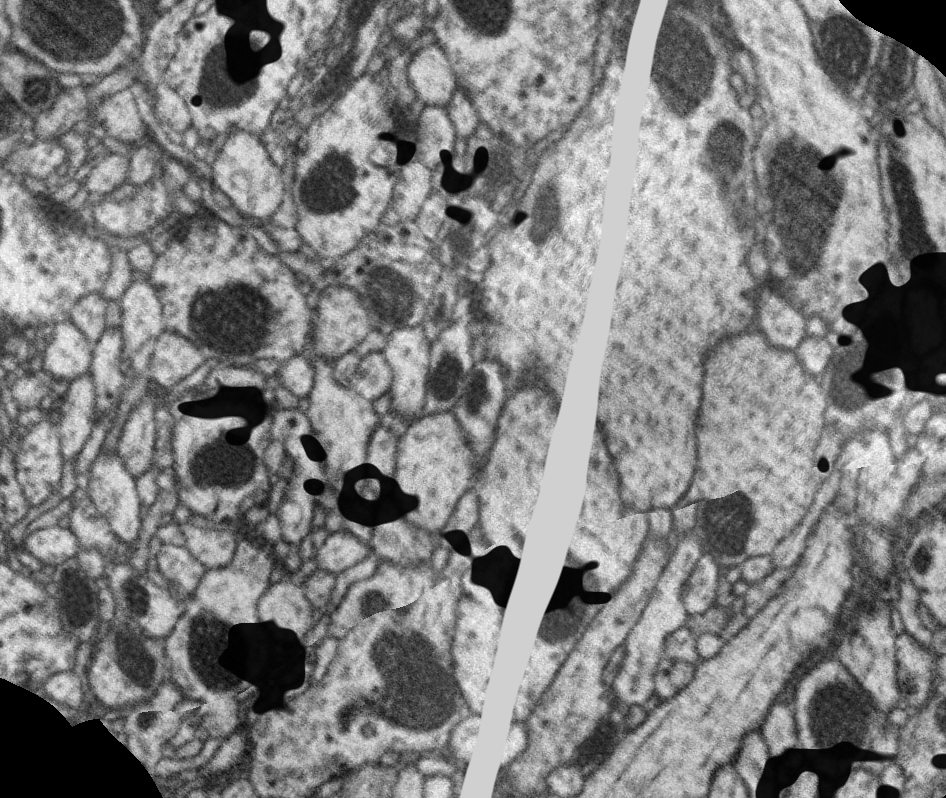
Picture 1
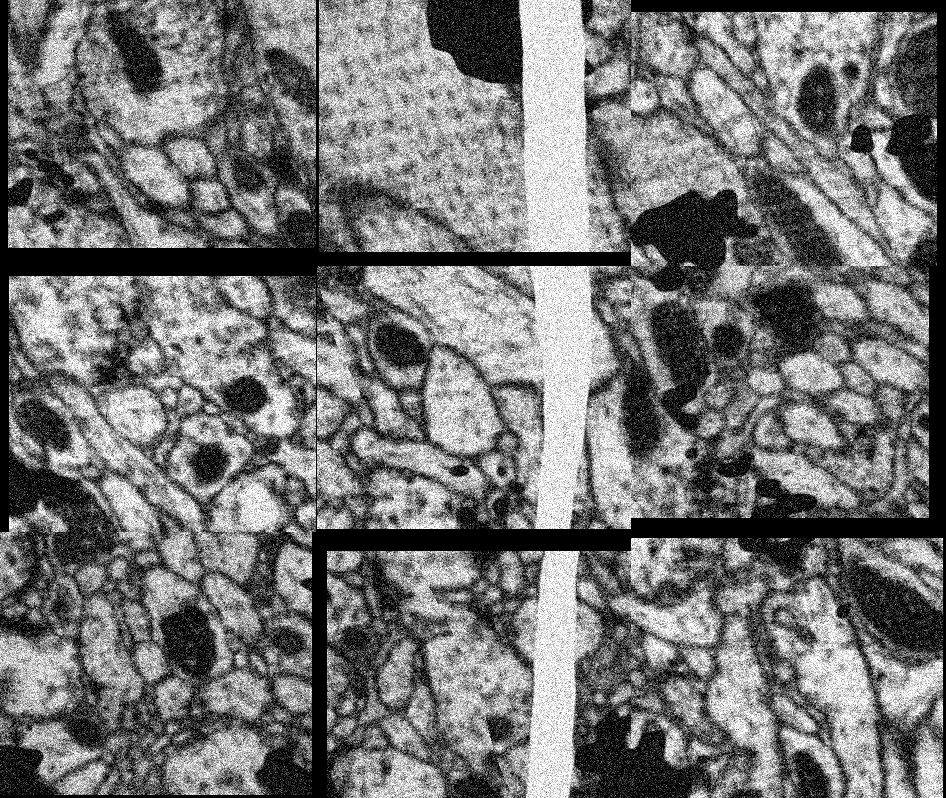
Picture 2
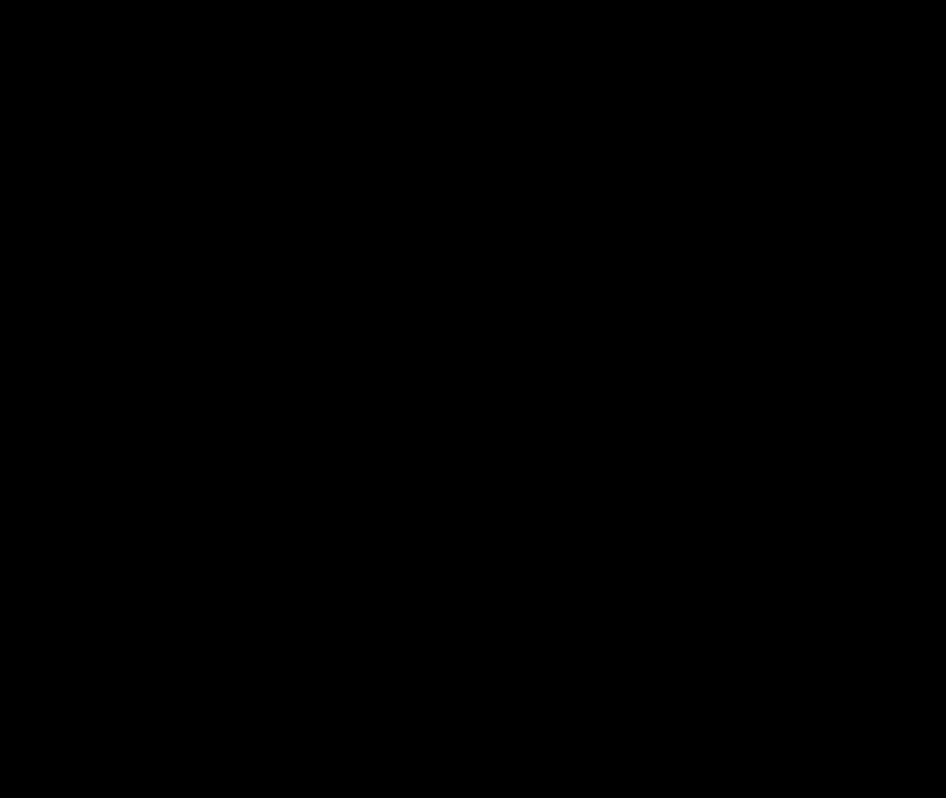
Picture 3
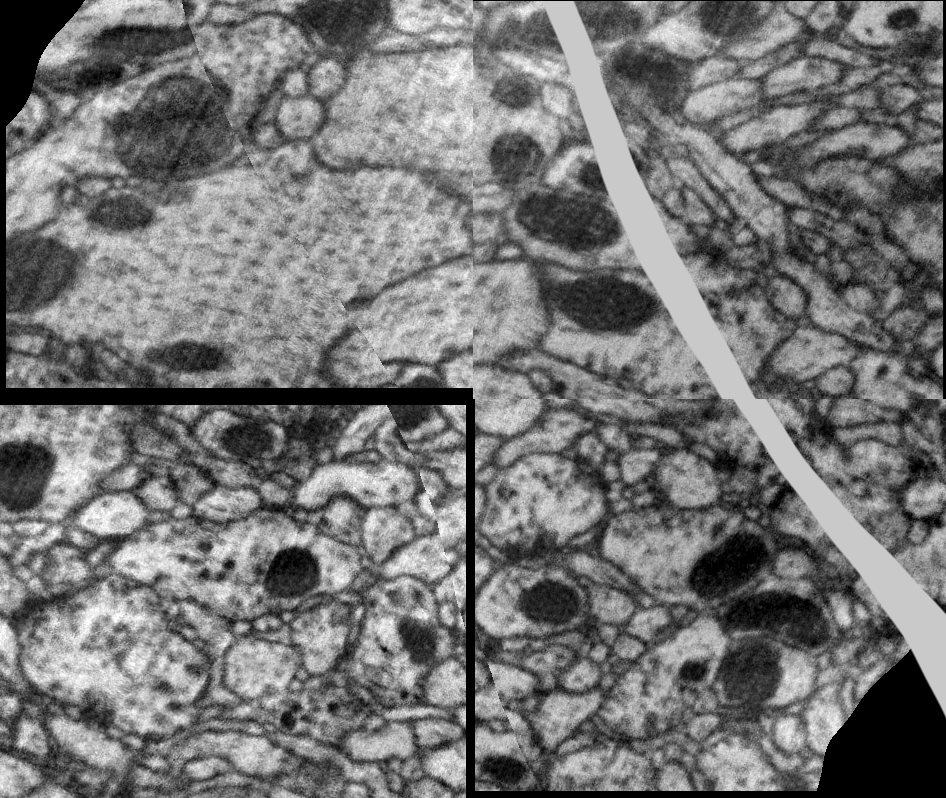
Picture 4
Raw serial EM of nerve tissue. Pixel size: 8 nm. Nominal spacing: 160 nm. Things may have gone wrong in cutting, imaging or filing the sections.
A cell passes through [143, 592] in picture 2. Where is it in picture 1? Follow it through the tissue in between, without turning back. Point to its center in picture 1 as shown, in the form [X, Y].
[78, 417]

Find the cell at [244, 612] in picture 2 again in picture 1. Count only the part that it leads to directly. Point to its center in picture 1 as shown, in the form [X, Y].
[135, 447]

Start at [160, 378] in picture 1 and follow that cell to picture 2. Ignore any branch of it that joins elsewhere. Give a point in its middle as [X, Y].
[233, 552]

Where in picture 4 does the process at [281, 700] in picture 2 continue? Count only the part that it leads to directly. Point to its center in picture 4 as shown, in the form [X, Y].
[581, 675]

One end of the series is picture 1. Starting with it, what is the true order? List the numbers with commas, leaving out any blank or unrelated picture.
1, 4, 2

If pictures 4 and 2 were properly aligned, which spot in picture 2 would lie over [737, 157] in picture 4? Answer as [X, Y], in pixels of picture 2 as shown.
[799, 434]

